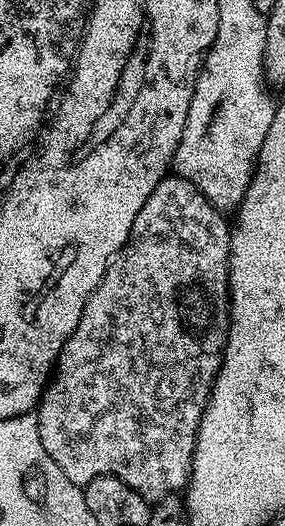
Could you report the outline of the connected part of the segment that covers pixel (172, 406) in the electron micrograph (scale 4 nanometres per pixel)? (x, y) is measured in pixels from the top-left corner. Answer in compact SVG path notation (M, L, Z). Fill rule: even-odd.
M169 174L158 182L158 186L154 186L150 198L146 198L142 210L138 210L138 218L134 218L134 226L130 230L128 241L109 260L102 282L93 290L84 304L82 318L74 334L70 334L70 338L62 346L60 356L54 365L54 375L45 387L36 412L42 446L46 446L46 454L50 454L54 462L58 462L58 470L62 470L62 474L66 474L70 482L83 486L99 476L113 476L126 482L130 490L138 490L138 494L142 494L142 498L149 502L159 502L171 497L187 485L188 473L192 470L192 451L196 445L196 431L204 413L208 393L212 391L212 384L220 372L220 362L224 359L224 344L228 340L228 330L225 325L230 315L228 259L232 233L229 221L227 224L224 216L225 213L216 209L189 180Z

